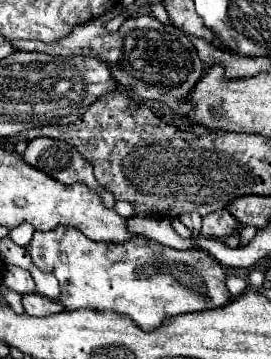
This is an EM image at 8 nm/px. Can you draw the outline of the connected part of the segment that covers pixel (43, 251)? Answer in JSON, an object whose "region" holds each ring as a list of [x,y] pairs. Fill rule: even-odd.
{"region":[[[57,228],[53,232],[35,232],[33,240],[27,246],[27,252],[31,254],[33,264],[39,270],[55,274],[61,286],[59,302],[65,304],[67,310],[77,308],[91,308],[99,312],[109,310],[133,320],[145,332],[157,328],[157,324],[161,324],[165,318],[219,308],[231,300],[231,294],[225,286],[223,266],[217,264],[217,260],[213,264],[213,256],[209,256],[201,248],[175,250],[147,238],[129,240],[125,244],[117,244],[117,248],[105,248],[105,244],[93,244],[93,240],[89,240],[83,232],[77,232],[77,228]]]}

